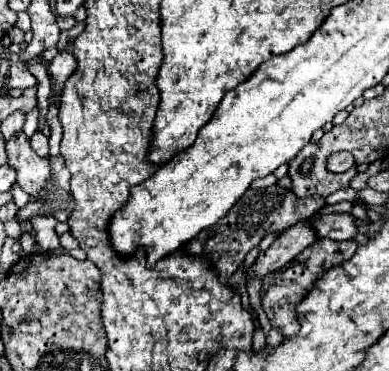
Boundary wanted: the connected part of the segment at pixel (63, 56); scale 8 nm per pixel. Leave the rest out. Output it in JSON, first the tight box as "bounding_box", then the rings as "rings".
{"bounding_box":[49,52,77,88],"rings":[[[61,52],[57,54],[51,64],[49,64],[49,74],[51,74],[51,80],[61,88],[65,84],[65,78],[69,78],[69,74],[73,74],[73,68],[77,66],[75,58],[71,52]]]}

